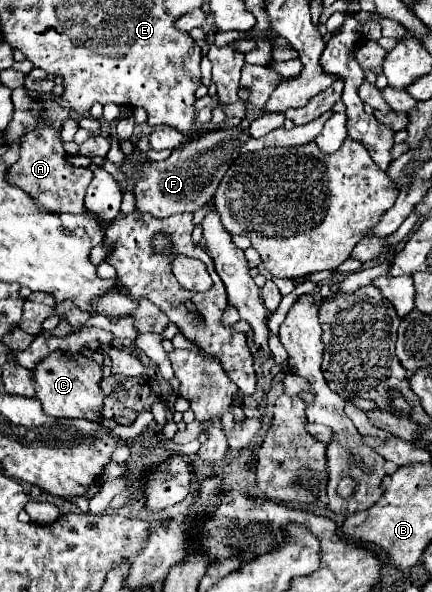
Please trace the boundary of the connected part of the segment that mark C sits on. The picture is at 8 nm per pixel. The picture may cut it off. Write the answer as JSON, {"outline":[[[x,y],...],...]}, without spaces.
{"outline":[[[56,351],[44,357],[36,363],[32,369],[32,381],[36,389],[36,399],[42,403],[42,409],[46,415],[52,417],[82,417],[90,421],[98,421],[102,411],[104,393],[100,389],[102,379],[102,367],[92,359],[84,357],[80,353],[68,353],[68,351]]]}

